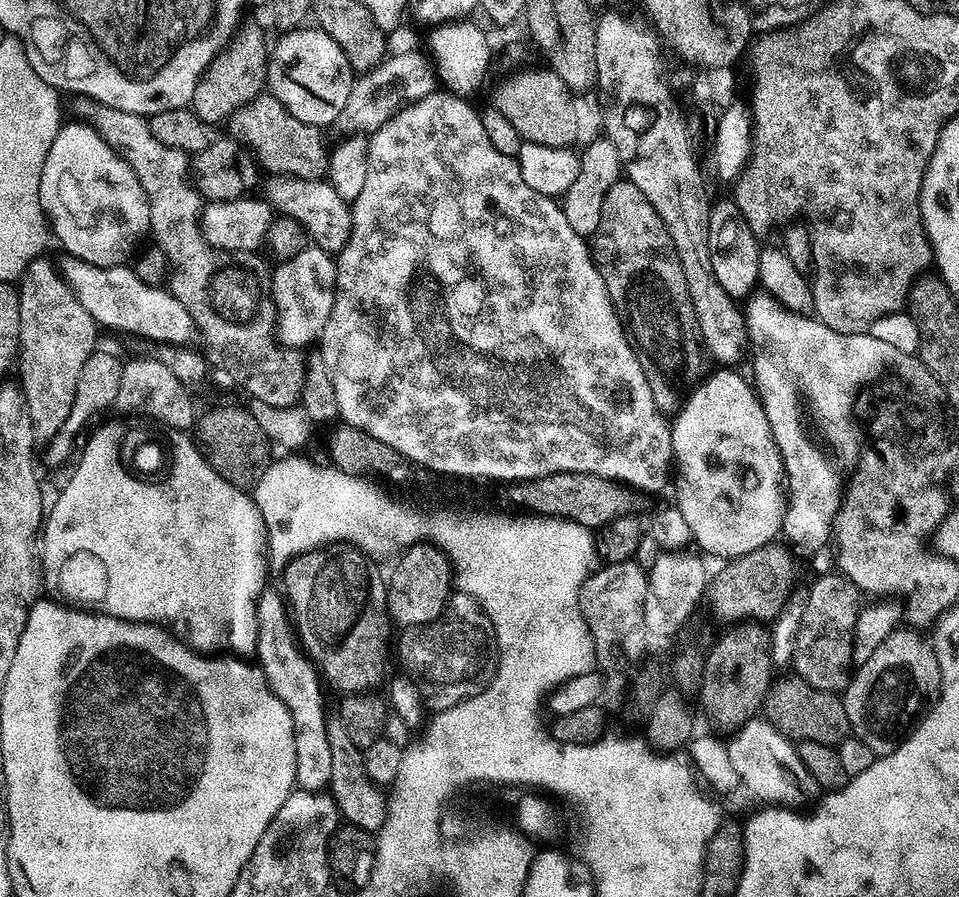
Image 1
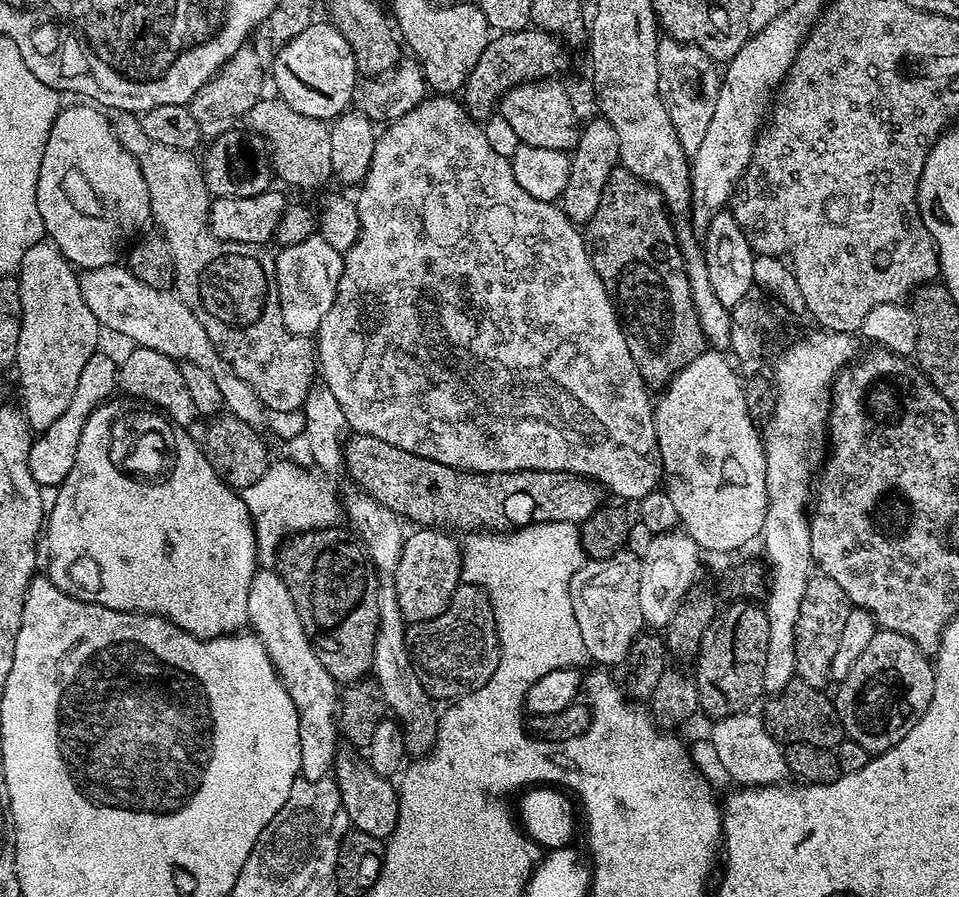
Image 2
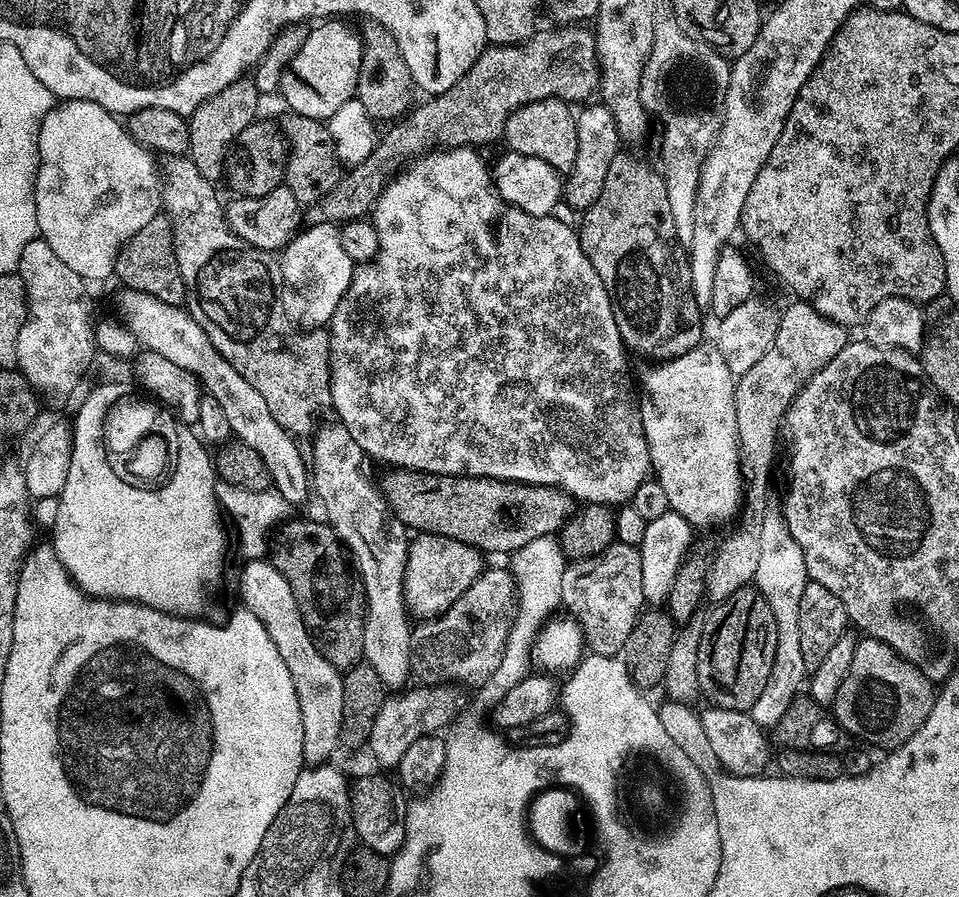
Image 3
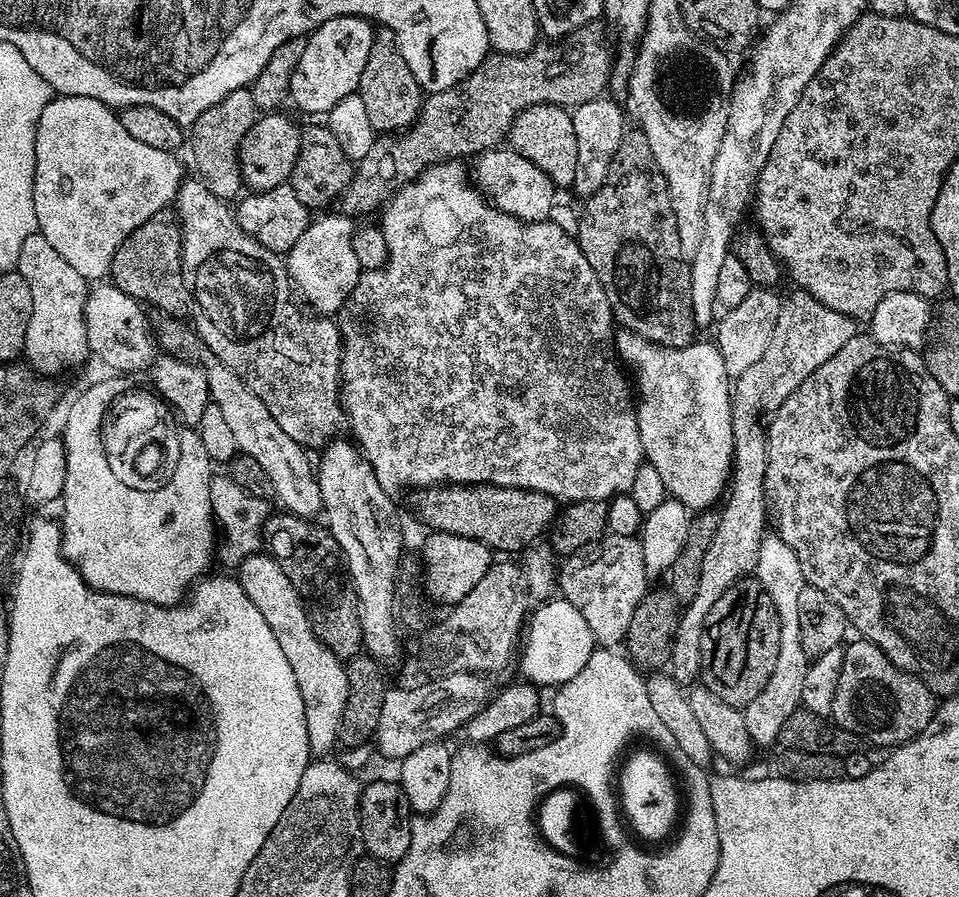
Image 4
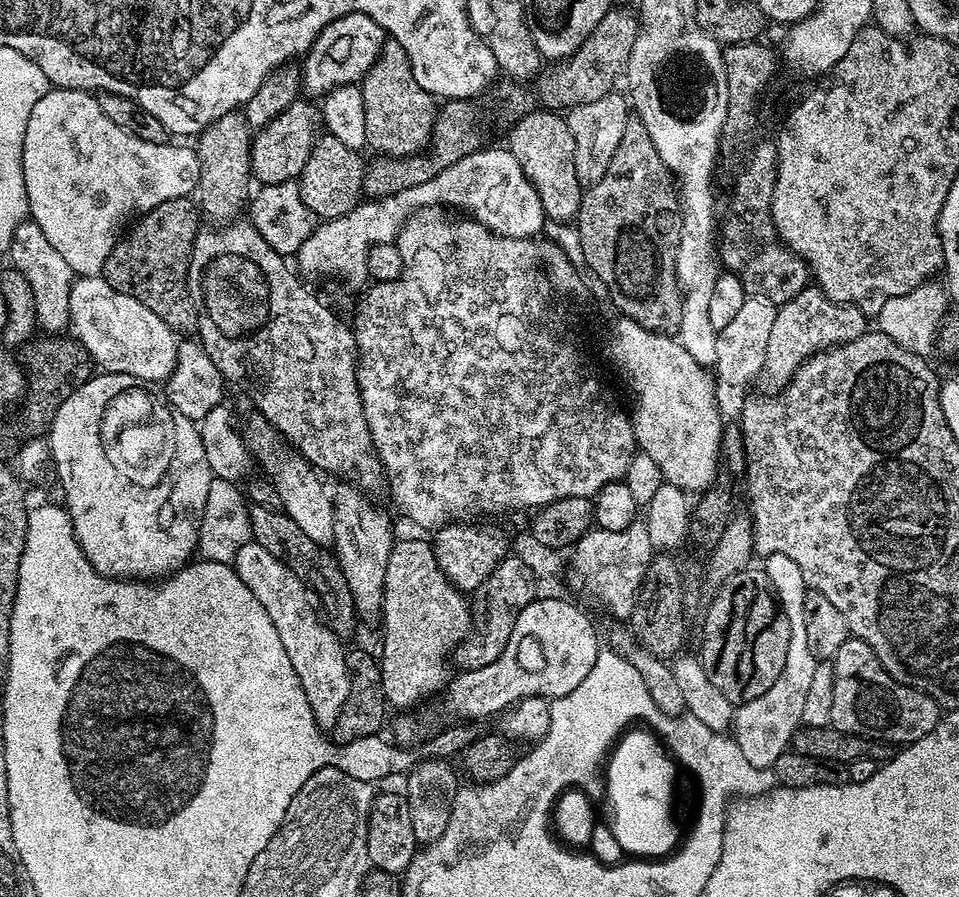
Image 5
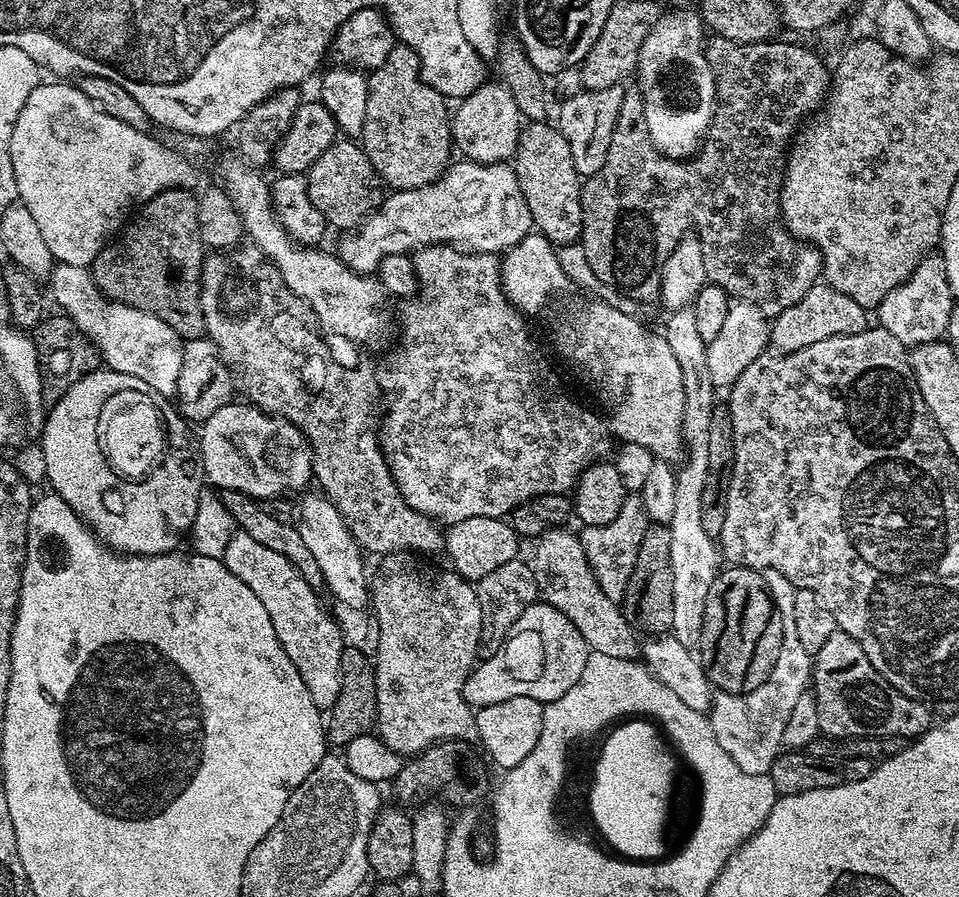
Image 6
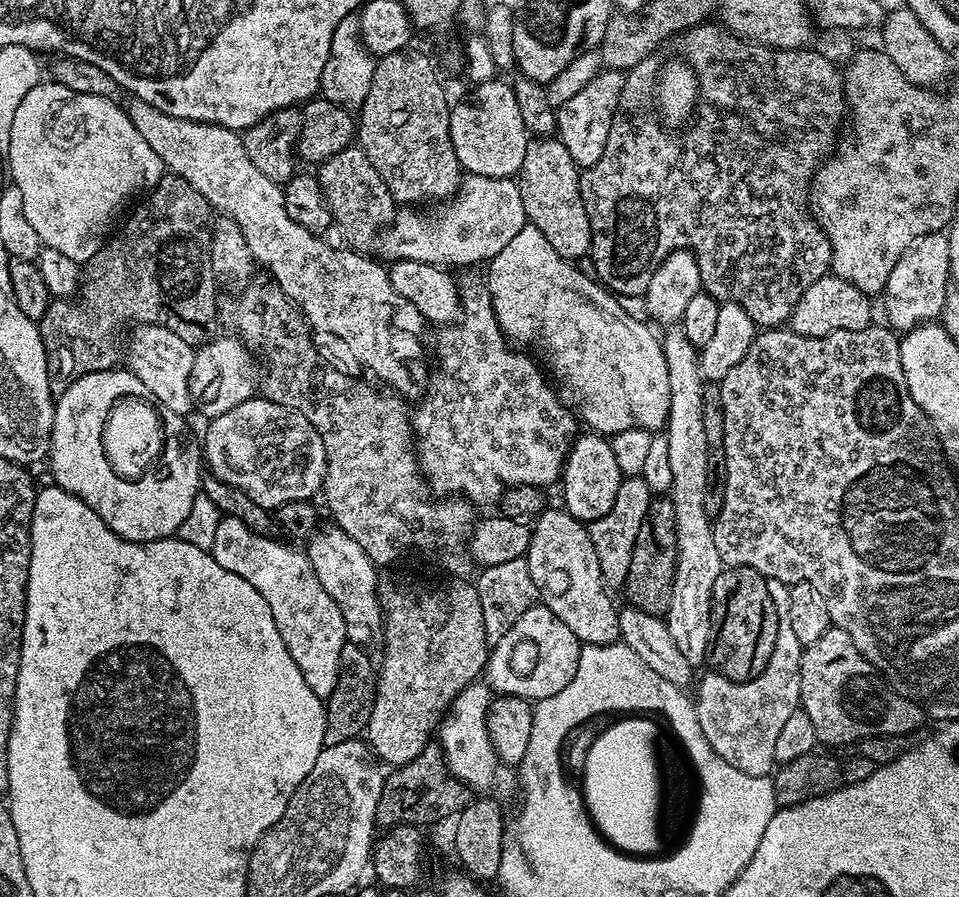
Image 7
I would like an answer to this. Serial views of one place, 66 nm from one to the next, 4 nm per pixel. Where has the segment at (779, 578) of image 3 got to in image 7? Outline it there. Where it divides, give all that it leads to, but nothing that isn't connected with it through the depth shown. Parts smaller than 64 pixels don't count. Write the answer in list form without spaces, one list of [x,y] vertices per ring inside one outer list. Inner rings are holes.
[[[767,579],[767,594],[773,611],[780,614],[776,616],[778,634],[775,648],[764,670],[744,682],[732,681],[715,671],[705,671],[694,695],[696,718],[714,754],[728,763],[738,763],[742,772],[751,776],[767,776],[773,771],[775,739],[787,719],[800,708],[800,660],[804,645],[790,629],[789,585],[778,579]]]

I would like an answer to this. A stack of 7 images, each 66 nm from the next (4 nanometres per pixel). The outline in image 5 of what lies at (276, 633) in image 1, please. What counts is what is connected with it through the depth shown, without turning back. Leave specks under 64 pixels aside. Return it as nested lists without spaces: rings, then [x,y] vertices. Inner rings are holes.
[[[255,542],[244,544],[236,554],[234,567],[238,578],[250,586],[250,594],[254,594],[266,614],[270,614],[270,622],[274,622],[274,630],[278,630],[278,638],[282,638],[282,646],[290,657],[290,666],[294,666],[294,674],[298,674],[298,682],[302,682],[317,727],[335,729],[346,694],[350,694],[346,648],[340,645],[343,644],[341,637],[322,619],[308,585],[302,583],[287,564],[274,558],[266,546]]]

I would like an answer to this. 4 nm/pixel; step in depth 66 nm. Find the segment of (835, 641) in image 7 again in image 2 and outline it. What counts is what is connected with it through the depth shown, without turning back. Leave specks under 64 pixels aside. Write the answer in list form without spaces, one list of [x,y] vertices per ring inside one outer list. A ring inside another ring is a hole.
[[[878,630],[862,656],[854,662],[854,666],[850,666],[846,678],[839,681],[837,688],[840,689],[834,695],[836,713],[844,724],[845,737],[866,746],[869,754],[879,754],[898,746],[898,742],[902,742],[902,738],[906,738],[906,734],[910,734],[910,730],[914,730],[926,714],[934,698],[935,685],[933,661],[914,641],[897,632]]]

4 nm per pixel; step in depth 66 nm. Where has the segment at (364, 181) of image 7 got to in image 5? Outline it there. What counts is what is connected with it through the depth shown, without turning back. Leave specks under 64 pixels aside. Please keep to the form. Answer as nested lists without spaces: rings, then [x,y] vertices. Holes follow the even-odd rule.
[[[327,134],[317,135],[316,145],[314,150],[310,150],[310,158],[302,170],[298,183],[302,202],[306,202],[306,206],[310,206],[310,210],[321,221],[344,216],[361,203],[366,160],[360,155],[357,149],[338,142],[338,138]]]

